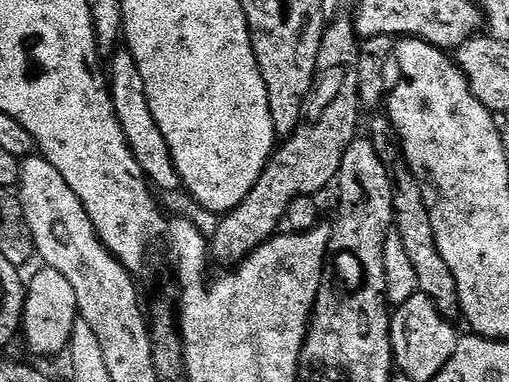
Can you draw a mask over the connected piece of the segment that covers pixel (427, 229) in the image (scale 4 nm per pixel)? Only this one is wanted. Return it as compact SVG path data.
M381 133L372 134L373 145L383 161L388 173L391 175L393 187L393 216L395 233L402 237L402 245L409 256L410 266L417 277L418 290L426 295L444 319L453 321L460 316L460 301L458 299L457 285L445 259L441 257L436 245L436 235L433 233L432 222L429 220L428 209L424 204L424 197L420 191L418 181L413 177L412 171L404 162L398 146L391 142L386 143Z

